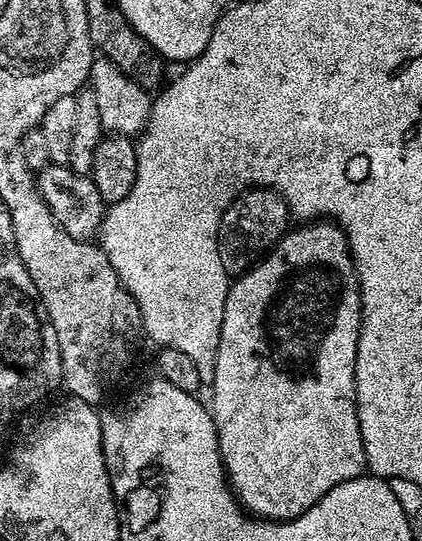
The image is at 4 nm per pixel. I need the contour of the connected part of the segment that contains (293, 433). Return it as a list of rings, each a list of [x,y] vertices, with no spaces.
[[[310,220],[305,224],[298,224],[295,230],[287,229],[281,235],[282,239],[274,246],[274,251],[267,256],[263,262],[258,262],[251,268],[247,274],[242,274],[239,278],[235,277],[232,282],[233,289],[242,293],[242,314],[237,314],[234,311],[234,302],[227,300],[224,304],[224,320],[220,328],[220,340],[218,341],[218,351],[214,357],[214,377],[212,385],[214,385],[214,406],[212,405],[212,413],[214,416],[214,423],[218,429],[218,452],[222,455],[222,465],[226,468],[226,476],[230,483],[230,489],[234,491],[239,502],[251,515],[265,518],[267,520],[285,520],[288,518],[295,518],[300,516],[308,508],[312,508],[312,504],[316,504],[326,493],[332,488],[336,488],[336,484],[344,484],[348,480],[358,478],[367,469],[366,453],[362,447],[362,437],[358,431],[358,405],[356,404],[356,348],[358,347],[358,337],[360,336],[360,328],[362,327],[362,311],[356,308],[356,302],[350,298],[341,298],[338,295],[338,290],[351,290],[351,292],[358,289],[358,271],[354,269],[354,258],[350,255],[350,245],[346,243],[346,234],[339,226],[329,220]]]

